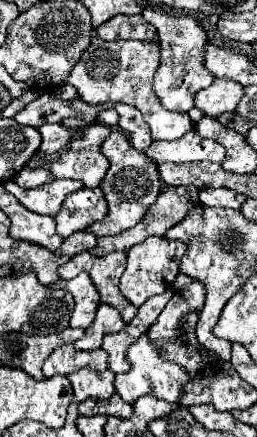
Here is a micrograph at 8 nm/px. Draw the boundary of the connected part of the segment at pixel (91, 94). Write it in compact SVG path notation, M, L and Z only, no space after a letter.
M93 33L91 35L91 47L85 49L85 53L81 55L79 63L73 67L73 71L65 79L65 83L71 83L79 91L79 97L87 103L115 101L115 103L125 103L125 105L137 107L151 127L153 141L173 141L173 139L183 137L189 129L193 129L193 121L189 119L189 115L185 111L177 113L177 111L169 111L169 109L161 107L161 101L157 99L157 95L153 91L153 75L159 67L159 55L161 55L161 47L157 41L113 41L113 43L109 43L109 41L99 39Z

